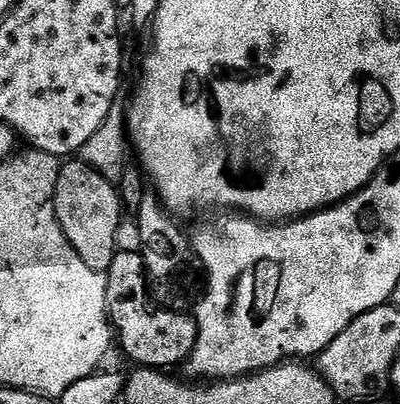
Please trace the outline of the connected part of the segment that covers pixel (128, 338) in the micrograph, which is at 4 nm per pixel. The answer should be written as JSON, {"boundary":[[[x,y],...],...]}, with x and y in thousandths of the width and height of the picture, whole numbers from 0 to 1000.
{"boundary":[[[295,621],[283,636],[278,656],[263,676],[263,755],[275,790],[275,804],[298,824],[298,856],[353,911],[413,916],[448,896],[460,899],[485,861],[493,839],[493,807],[480,785],[463,785],[460,775],[428,770],[418,762],[378,767],[368,760],[365,668],[358,631],[345,621]]]}

